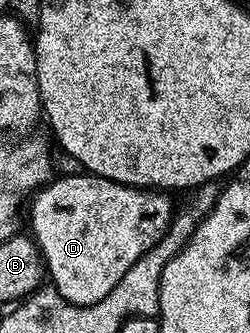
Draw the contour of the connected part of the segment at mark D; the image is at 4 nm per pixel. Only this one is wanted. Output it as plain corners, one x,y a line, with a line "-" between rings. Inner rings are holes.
83,173
79,175
63,175
52,178
49,185
44,185
30,196
31,228
29,234
38,245
43,255
43,265
49,276
50,286
59,292
61,297
73,305
88,307
105,297
133,269
133,265
169,229
173,206
172,196
158,189
144,189
121,185
117,181
109,181
100,175

